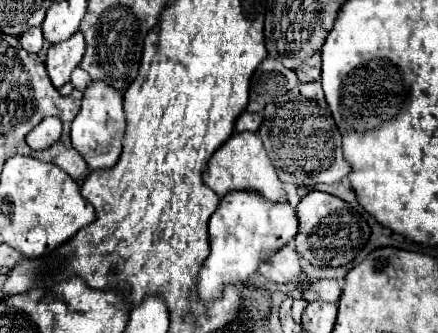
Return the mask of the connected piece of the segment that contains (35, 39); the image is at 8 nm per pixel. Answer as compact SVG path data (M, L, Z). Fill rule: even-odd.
M33 27L33 29L27 29L21 37L21 47L29 53L39 53L41 51L41 45L43 45L43 33L41 33L41 27Z

